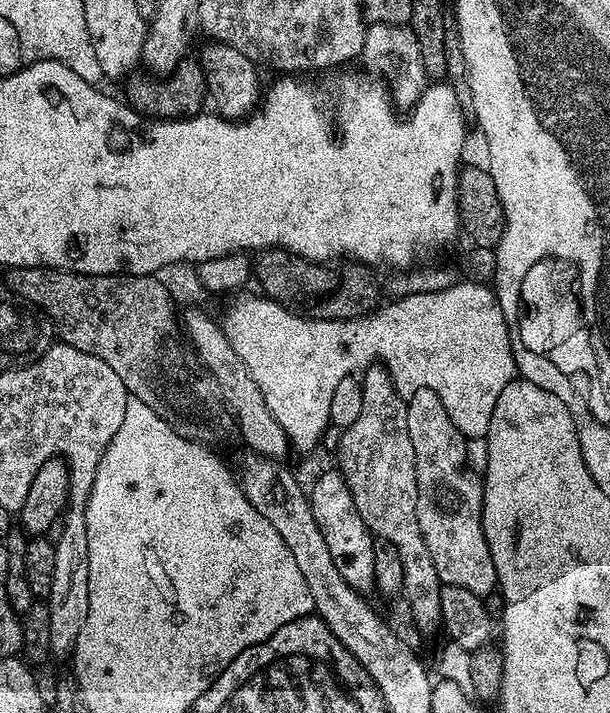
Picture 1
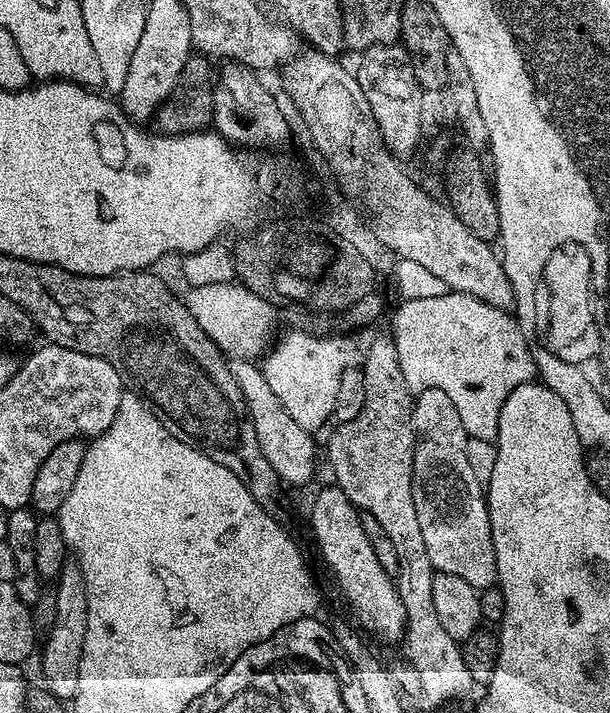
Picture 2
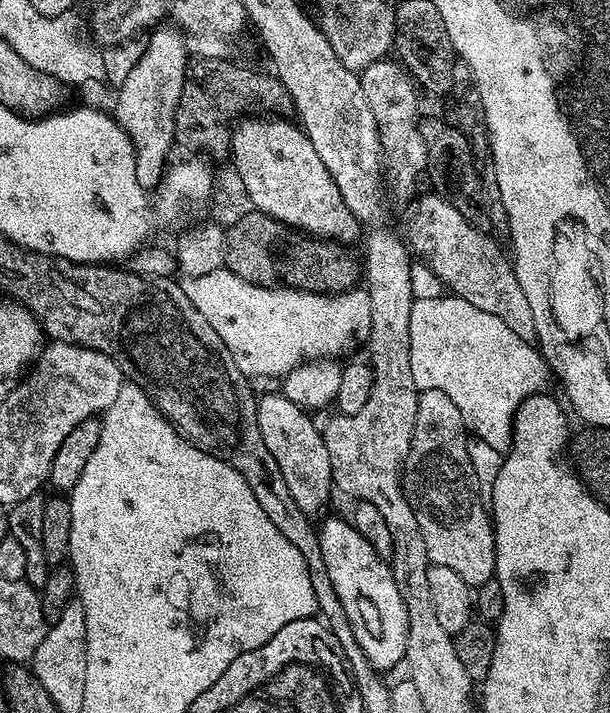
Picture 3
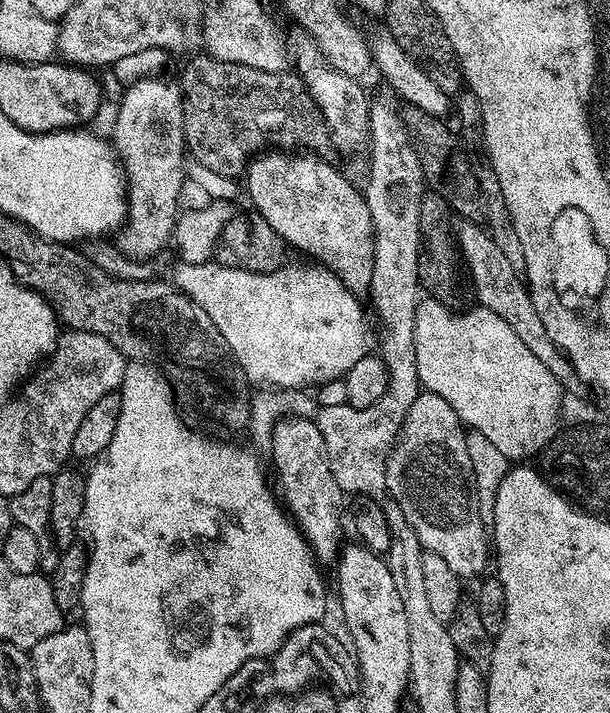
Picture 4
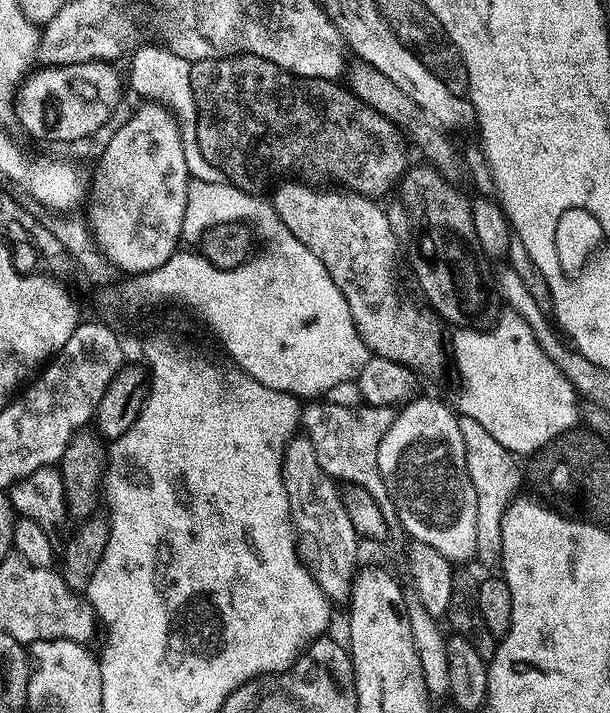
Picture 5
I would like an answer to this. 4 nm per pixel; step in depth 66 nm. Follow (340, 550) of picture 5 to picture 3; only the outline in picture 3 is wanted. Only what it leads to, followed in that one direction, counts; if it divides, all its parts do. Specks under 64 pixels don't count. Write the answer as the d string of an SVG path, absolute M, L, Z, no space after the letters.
M279 391L261 395L256 402L258 414L258 430L262 434L262 442L266 442L266 450L270 450L274 462L278 462L278 470L282 470L282 478L290 489L290 498L298 502L298 506L309 518L315 517L319 508L328 504L334 493L332 483L332 467L330 454L326 450L324 433L311 420L309 413L300 408L290 398Z

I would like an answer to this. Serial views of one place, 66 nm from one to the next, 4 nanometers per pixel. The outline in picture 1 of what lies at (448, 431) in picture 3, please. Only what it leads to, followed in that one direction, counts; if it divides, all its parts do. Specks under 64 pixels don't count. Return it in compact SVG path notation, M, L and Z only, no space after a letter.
M423 388L413 396L407 397L408 413L406 426L410 430L410 442L414 442L414 458L416 459L416 485L418 486L418 526L422 526L422 538L426 538L426 550L430 550L430 558L434 562L434 570L438 570L441 585L462 586L462 590L470 590L470 594L485 597L497 591L496 567L490 554L490 546L484 537L482 526L482 506L484 505L484 486L481 477L468 467L468 440L458 430L453 413L434 394L434 390Z

